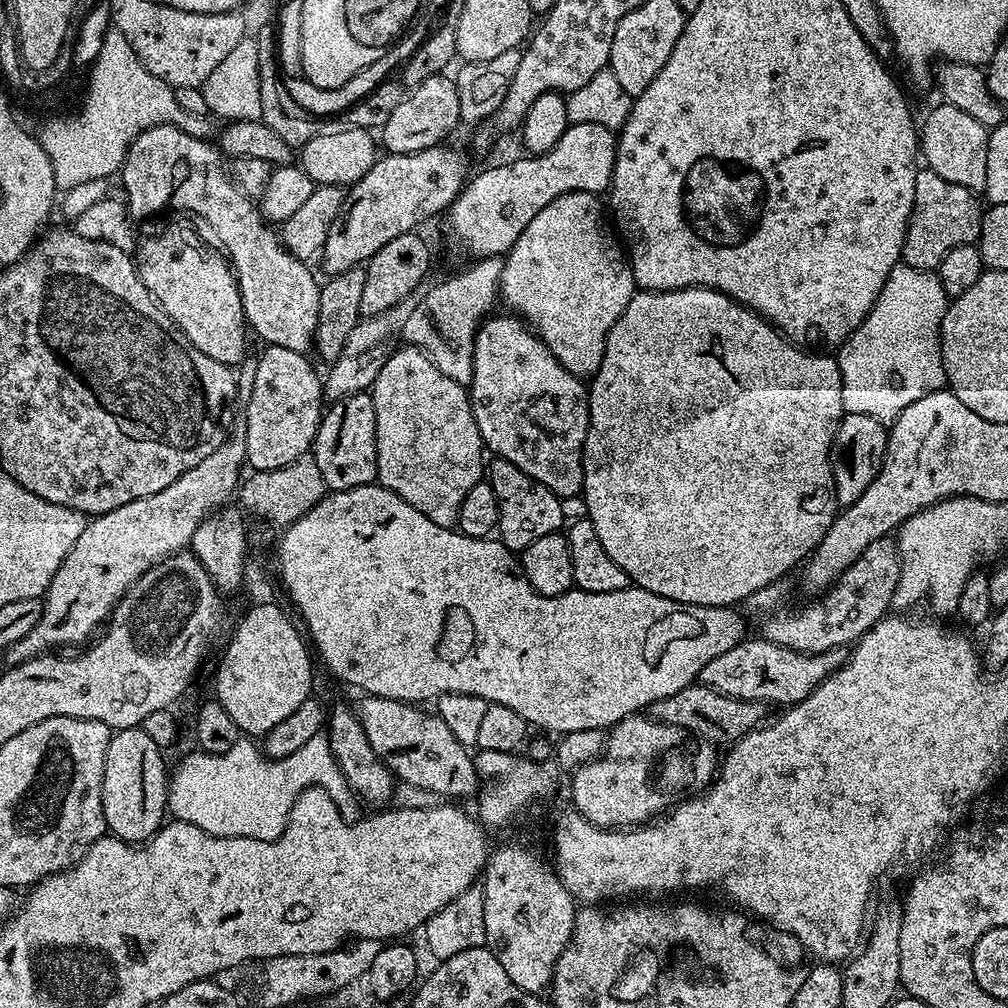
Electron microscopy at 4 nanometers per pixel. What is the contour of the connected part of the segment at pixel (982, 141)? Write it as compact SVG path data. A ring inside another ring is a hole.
M943 102L937 104L937 108L929 110L924 124L922 120L918 128L918 152L923 163L930 170L934 170L934 174L938 174L938 178L946 178L946 182L954 182L954 186L968 188L974 194L983 193L986 184L986 150L988 149L989 129L974 122L974 118L970 118L970 114L958 110L958 106L950 106Z

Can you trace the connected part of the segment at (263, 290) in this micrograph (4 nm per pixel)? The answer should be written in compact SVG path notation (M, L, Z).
M172 124L154 126L143 132L128 147L124 159L124 194L126 207L133 217L148 216L151 212L160 212L163 208L177 208L180 212L193 212L198 219L216 235L215 243L226 253L232 271L236 274L236 285L240 287L240 297L244 307L244 319L251 331L256 332L268 346L282 346L305 354L311 353L318 326L318 306L320 305L320 284L312 277L307 263L294 258L284 248L277 229L270 226L260 214L260 209L236 186L235 180L220 165L222 153L215 143L190 137Z

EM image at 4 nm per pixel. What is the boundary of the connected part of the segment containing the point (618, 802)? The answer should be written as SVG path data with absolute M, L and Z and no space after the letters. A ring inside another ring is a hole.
M644 714L628 716L612 725L599 760L592 760L571 773L572 800L576 803L573 805L575 811L598 828L627 830L665 815L689 799L690 794L703 793L717 771L718 748L711 740L703 740L701 736L693 736L678 726L663 724Z

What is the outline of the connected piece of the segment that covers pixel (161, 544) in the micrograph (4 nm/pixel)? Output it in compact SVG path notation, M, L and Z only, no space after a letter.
M252 354L245 355L244 361L235 369L236 403L224 419L228 424L228 439L214 450L214 454L202 458L198 466L170 482L166 490L126 502L126 506L93 516L85 523L82 534L78 534L78 542L74 542L70 554L66 554L62 566L58 566L42 597L44 613L38 618L38 626L34 626L26 638L3 649L5 665L21 664L37 654L59 649L56 648L59 644L83 645L83 640L107 621L116 603L141 576L168 556L185 551L201 522L225 507L231 496L233 499L242 480L240 471L245 471L248 459L246 418L257 370L258 359Z

